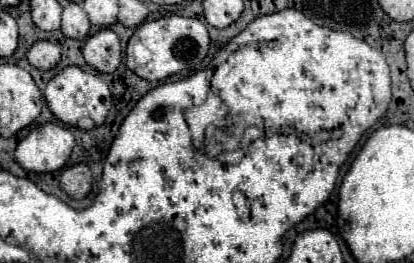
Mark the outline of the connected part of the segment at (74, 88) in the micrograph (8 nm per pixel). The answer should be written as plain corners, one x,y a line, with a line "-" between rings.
68,66
60,74
56,74
44,88
44,98
48,108
54,112
54,116
68,124
68,126
78,126
84,130
102,126
106,120
106,114
112,106
112,94
106,86
106,82
98,74
84,72
78,66

